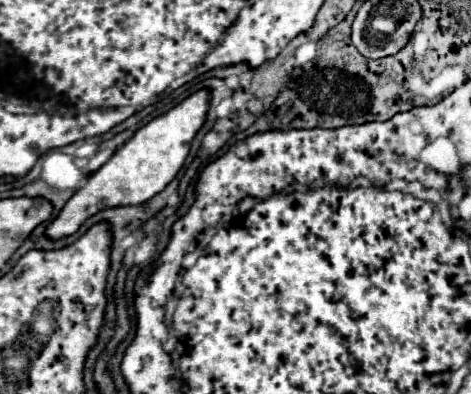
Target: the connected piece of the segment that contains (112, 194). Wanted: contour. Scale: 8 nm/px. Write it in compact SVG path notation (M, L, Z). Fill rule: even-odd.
M202 88L190 94L180 104L176 104L172 110L156 116L146 126L142 126L122 148L116 150L116 154L102 168L90 174L88 182L66 202L62 212L48 226L46 234L54 240L70 236L80 228L80 224L86 218L94 216L104 208L144 204L152 196L162 192L166 184L170 184L184 166L184 160L190 152L190 142L206 122L210 100L212 100L212 90Z

